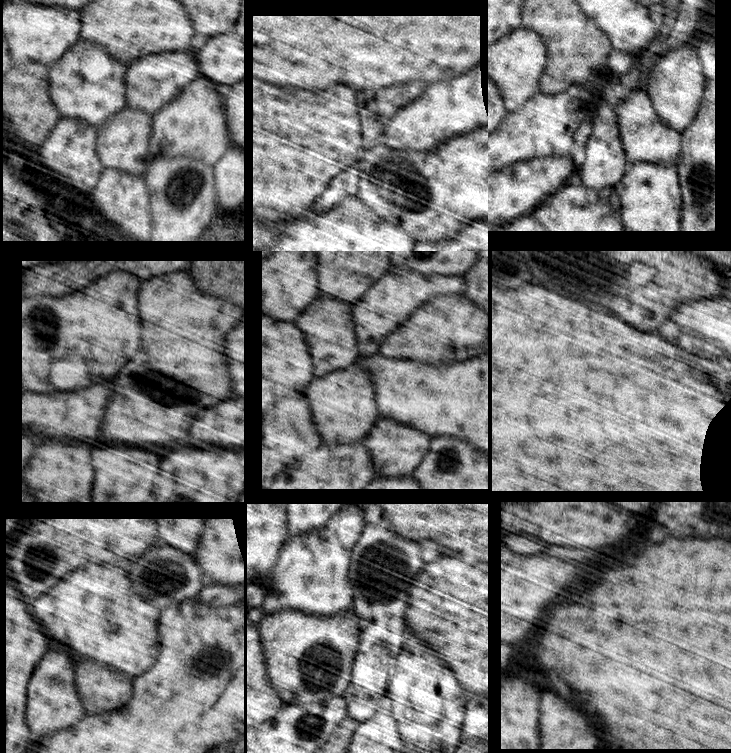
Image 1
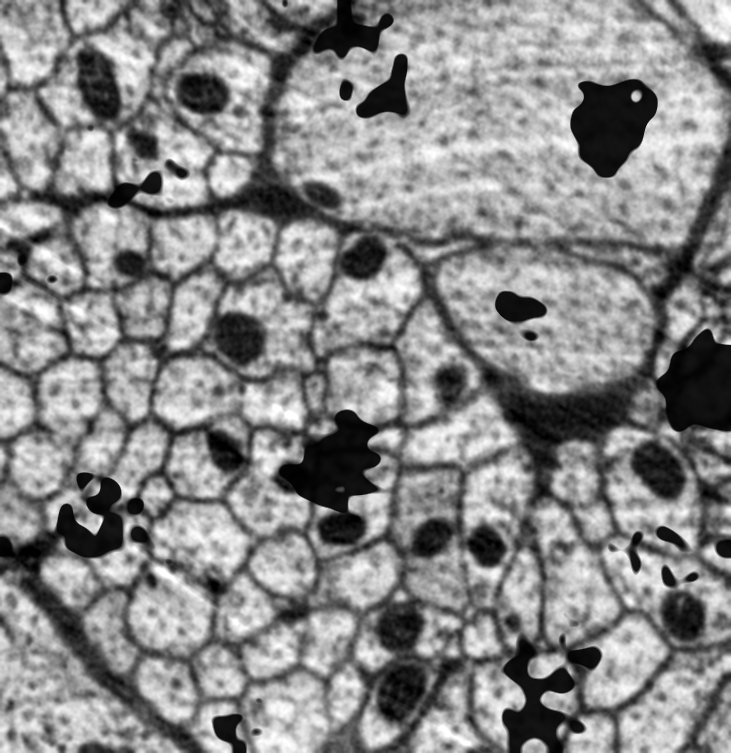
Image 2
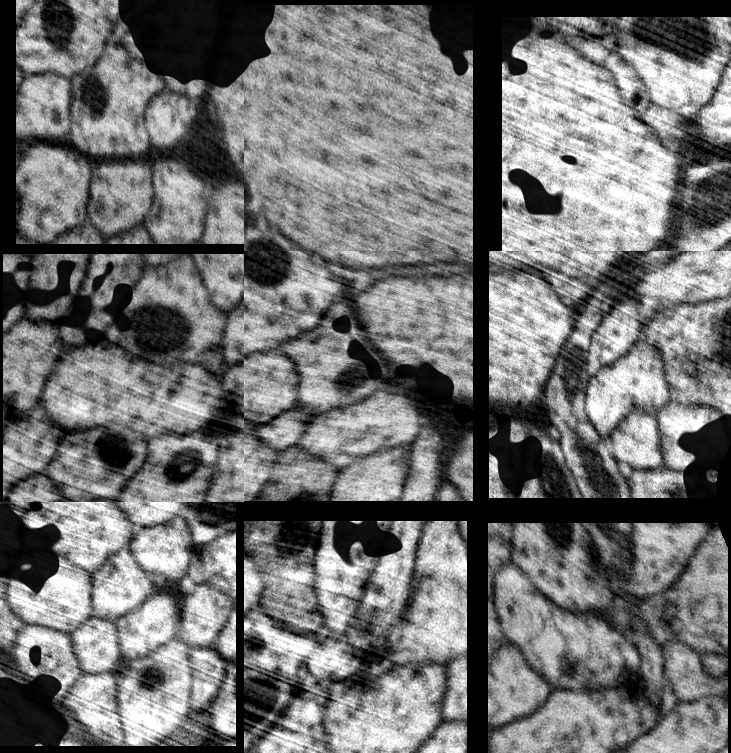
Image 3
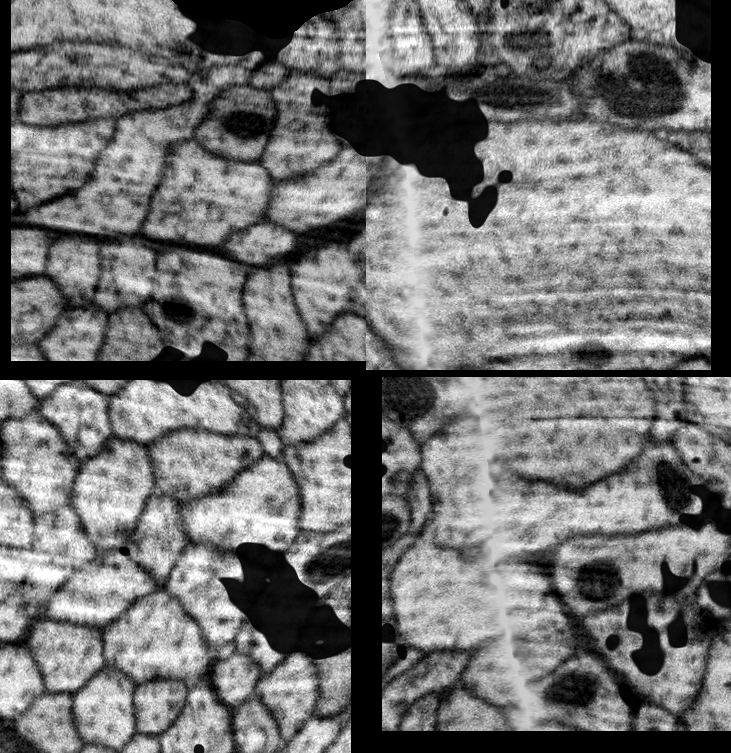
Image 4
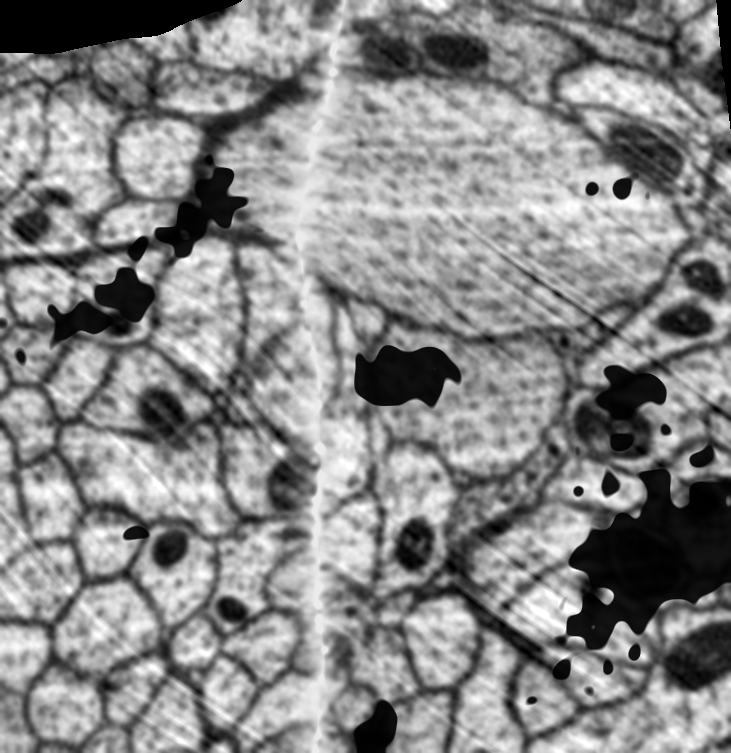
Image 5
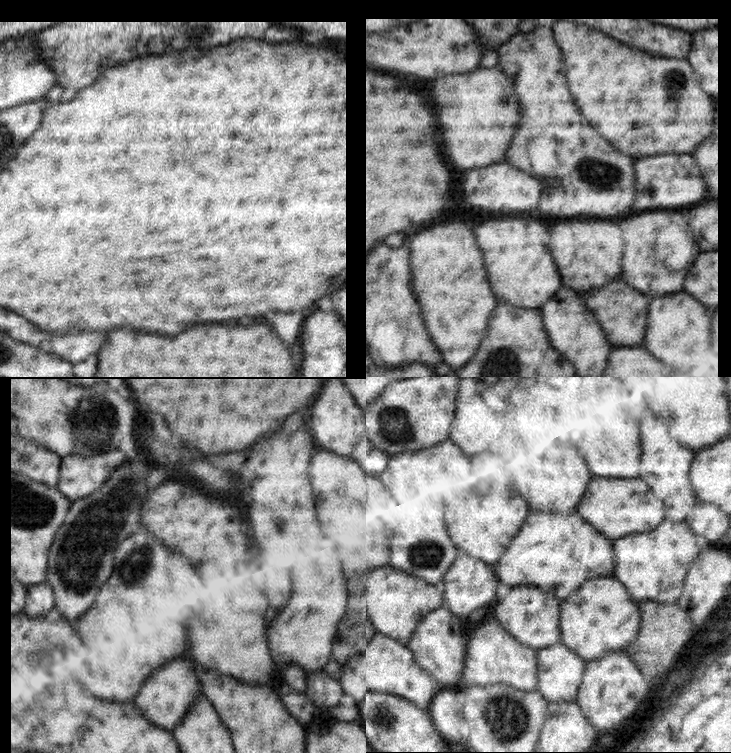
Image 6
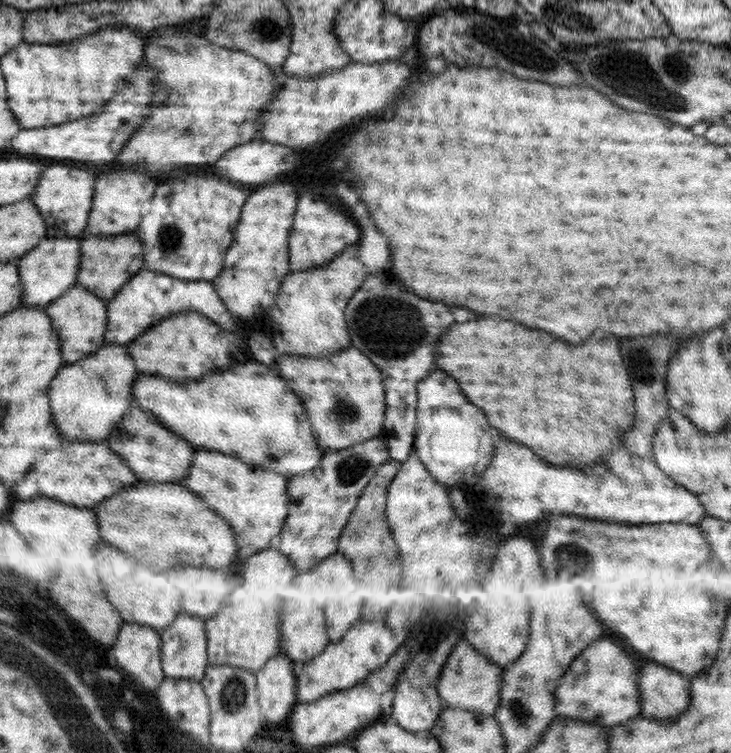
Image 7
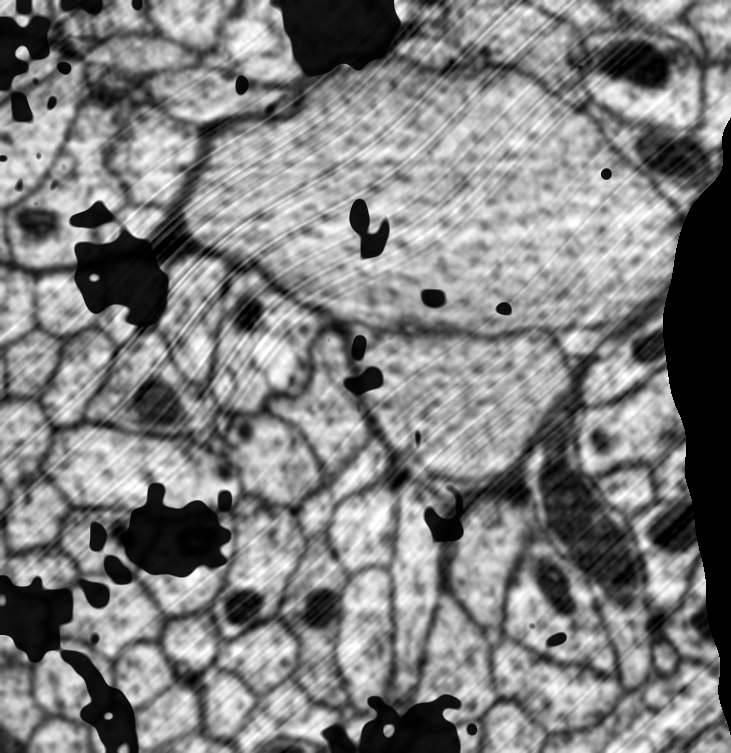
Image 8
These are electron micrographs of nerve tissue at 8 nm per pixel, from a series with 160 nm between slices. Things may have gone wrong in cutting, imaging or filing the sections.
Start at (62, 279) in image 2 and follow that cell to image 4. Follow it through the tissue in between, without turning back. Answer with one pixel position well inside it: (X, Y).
(36, 294)

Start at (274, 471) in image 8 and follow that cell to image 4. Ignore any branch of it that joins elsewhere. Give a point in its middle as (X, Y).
(342, 479)

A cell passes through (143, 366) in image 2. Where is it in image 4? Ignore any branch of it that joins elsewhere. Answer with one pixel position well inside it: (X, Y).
(79, 412)

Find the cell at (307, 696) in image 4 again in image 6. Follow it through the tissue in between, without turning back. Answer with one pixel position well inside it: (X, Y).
(397, 603)

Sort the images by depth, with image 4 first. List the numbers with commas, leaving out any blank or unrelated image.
4, 7, 1, 5, 6, 8, 3, 2

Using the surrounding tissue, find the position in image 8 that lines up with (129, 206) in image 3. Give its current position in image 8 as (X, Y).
(77, 312)

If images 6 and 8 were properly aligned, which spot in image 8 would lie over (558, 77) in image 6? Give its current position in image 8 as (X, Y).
(85, 127)

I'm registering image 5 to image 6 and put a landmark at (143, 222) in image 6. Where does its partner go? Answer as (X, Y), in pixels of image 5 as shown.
(471, 222)

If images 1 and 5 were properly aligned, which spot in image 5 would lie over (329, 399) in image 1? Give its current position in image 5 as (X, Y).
(45, 482)

